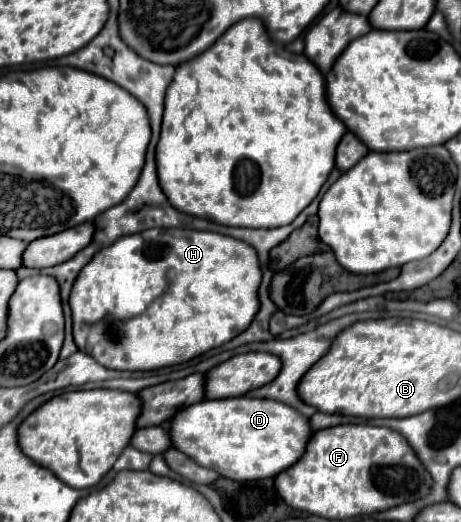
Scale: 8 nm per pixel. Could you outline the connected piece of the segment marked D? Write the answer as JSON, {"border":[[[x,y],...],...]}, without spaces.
{"border":[[[247,395],[193,403],[181,409],[169,427],[169,439],[175,449],[183,451],[197,465],[213,469],[233,481],[275,477],[303,455],[311,433],[309,419],[299,415],[293,407]]]}

